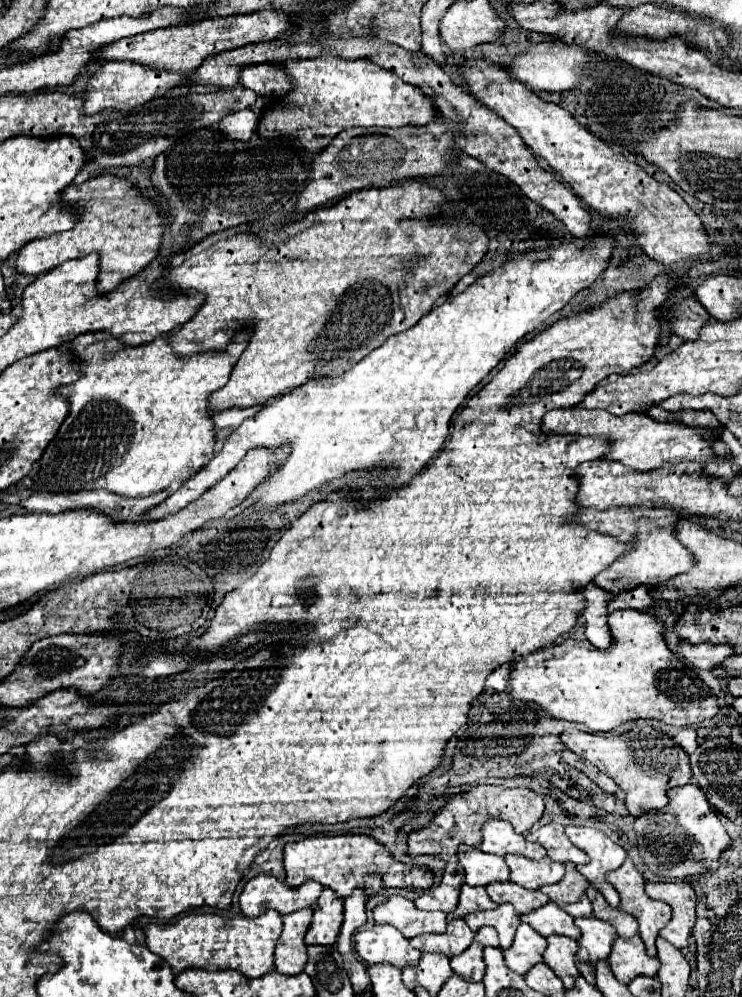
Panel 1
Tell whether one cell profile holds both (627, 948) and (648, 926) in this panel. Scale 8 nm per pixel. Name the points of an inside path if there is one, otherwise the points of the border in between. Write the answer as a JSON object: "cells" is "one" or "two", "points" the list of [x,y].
{"cells":"two","points":[[638,934],[641,936],[641,939],[645,944],[647,955],[649,955],[650,958],[656,958]]}

